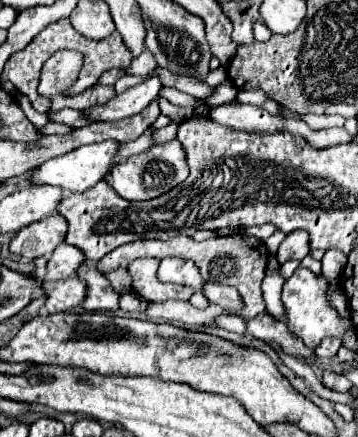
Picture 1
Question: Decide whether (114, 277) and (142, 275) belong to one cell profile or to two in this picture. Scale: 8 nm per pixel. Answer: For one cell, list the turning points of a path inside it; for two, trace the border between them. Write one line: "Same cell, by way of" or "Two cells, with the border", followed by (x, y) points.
Two cells, with the border (128, 269), (129, 274), (132, 278), (132, 293)

